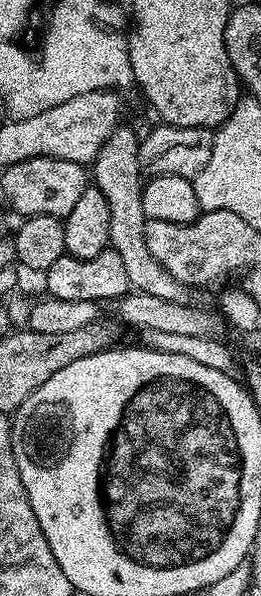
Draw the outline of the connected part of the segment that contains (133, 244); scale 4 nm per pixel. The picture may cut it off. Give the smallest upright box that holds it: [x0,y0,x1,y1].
[92,124,191,305]

